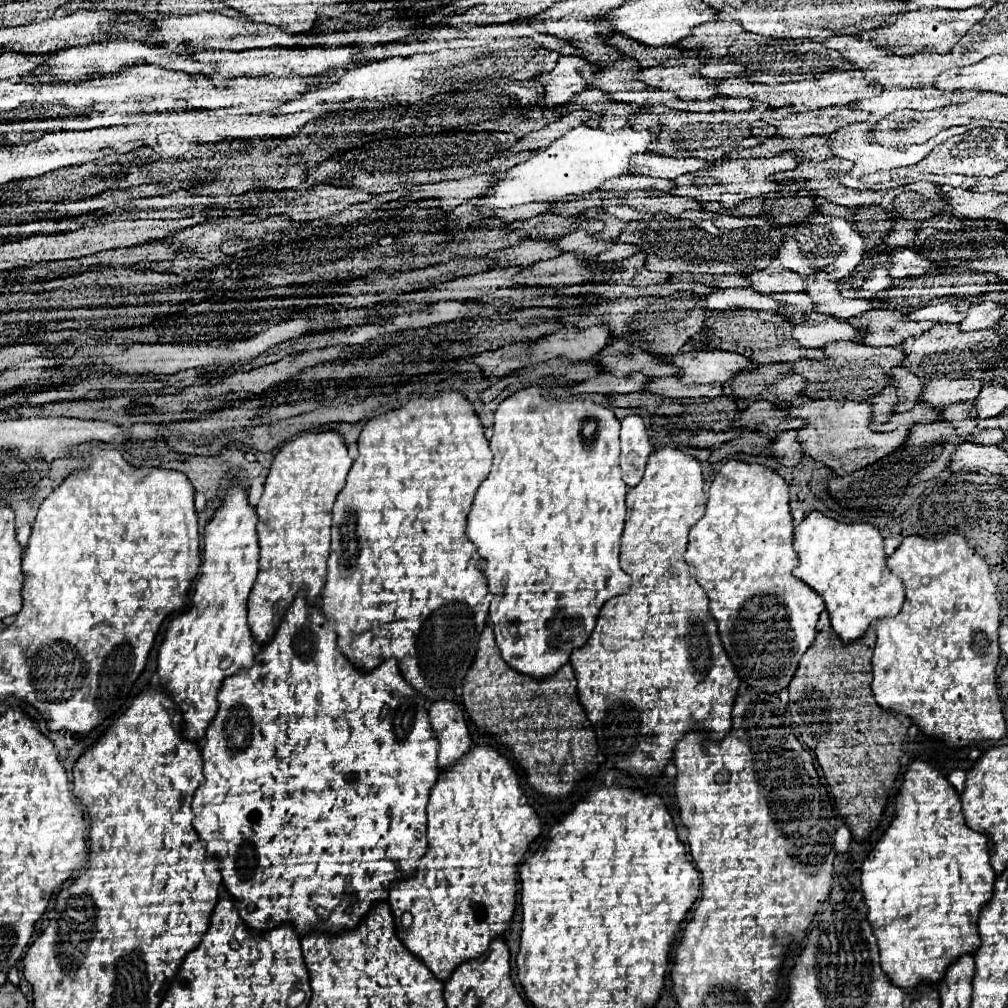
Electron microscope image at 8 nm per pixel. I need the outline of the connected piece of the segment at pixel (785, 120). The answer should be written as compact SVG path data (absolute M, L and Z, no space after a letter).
M847 105L829 109L803 111L803 113L779 113L777 109L767 111L767 121L777 127L779 137L805 137L805 135L829 135L841 127L863 121L869 117L867 111L859 111Z

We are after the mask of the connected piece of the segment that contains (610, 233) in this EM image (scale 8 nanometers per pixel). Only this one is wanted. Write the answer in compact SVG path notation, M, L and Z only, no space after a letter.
M603 213L603 221L605 221L605 229L601 233L597 233L597 237L601 237L601 239L613 239L613 237L617 237L617 233L621 233L627 227L625 221L621 221L609 213Z

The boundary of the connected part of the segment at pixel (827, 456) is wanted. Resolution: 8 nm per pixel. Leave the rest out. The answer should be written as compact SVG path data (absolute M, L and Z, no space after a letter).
M807 399L807 401L795 401L789 407L791 417L803 417L807 419L807 425L799 431L799 441L803 443L803 453L813 457L815 461L825 463L833 471L845 471L853 473L857 469L863 469L885 455L895 453L903 447L905 439L909 437L909 427L899 427L889 433L877 433L871 431L871 403L859 403L849 399Z

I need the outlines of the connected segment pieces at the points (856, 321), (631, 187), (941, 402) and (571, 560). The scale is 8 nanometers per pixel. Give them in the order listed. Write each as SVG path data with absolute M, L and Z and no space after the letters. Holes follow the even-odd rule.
M871 309L859 317L851 317L849 323L869 329L861 339L865 345L899 345L903 339L921 335L937 325L933 321L909 321L899 309Z
M625 175L617 179L605 181L601 189L611 189L611 191L639 191L639 189L659 189L671 193L673 189L671 179L655 179L655 177L645 177L645 175Z
M939 377L933 381L925 381L925 393L919 401L925 401L933 407L947 407L951 403L969 401L979 395L983 381L979 379L949 379Z
M531 385L515 391L503 403L499 403L495 411L495 423L493 423L493 437L491 437L491 451L493 451L493 467L485 481L479 485L471 513L467 517L467 537L475 543L479 555L487 561L485 563L485 575L489 583L489 591L493 593L493 601L489 607L489 623L495 631L495 641L501 649L503 659L517 671L523 671L527 675L535 675L537 679L553 675L561 665L569 661L569 655L575 647L581 647L589 633L593 631L595 619L599 615L599 609L605 601L609 601L615 595L621 595L629 591L631 577L619 567L619 539L623 533L625 523L625 493L627 485L623 481L623 473L619 467L619 429L621 421L615 417L615 413L607 407L601 407L599 403L587 399L585 395L573 395L571 399L559 399L559 397L545 397L543 385ZM593 419L597 423L597 431L593 441L587 441L581 435L583 421Z

